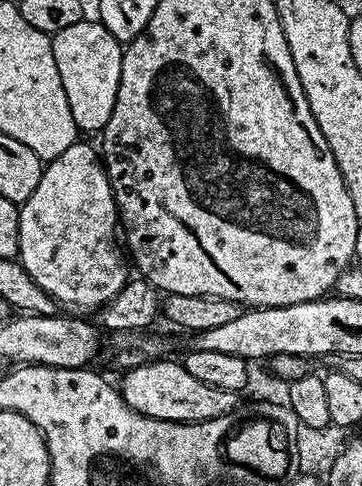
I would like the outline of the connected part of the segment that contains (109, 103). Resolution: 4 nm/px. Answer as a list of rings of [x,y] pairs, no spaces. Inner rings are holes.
[[[83,19],[63,27],[63,31],[52,34],[55,67],[59,67],[59,79],[67,95],[67,107],[71,107],[71,119],[75,119],[82,134],[100,134],[105,128],[111,111],[115,111],[115,95],[119,91],[121,78],[122,42],[107,31],[100,20]]]

